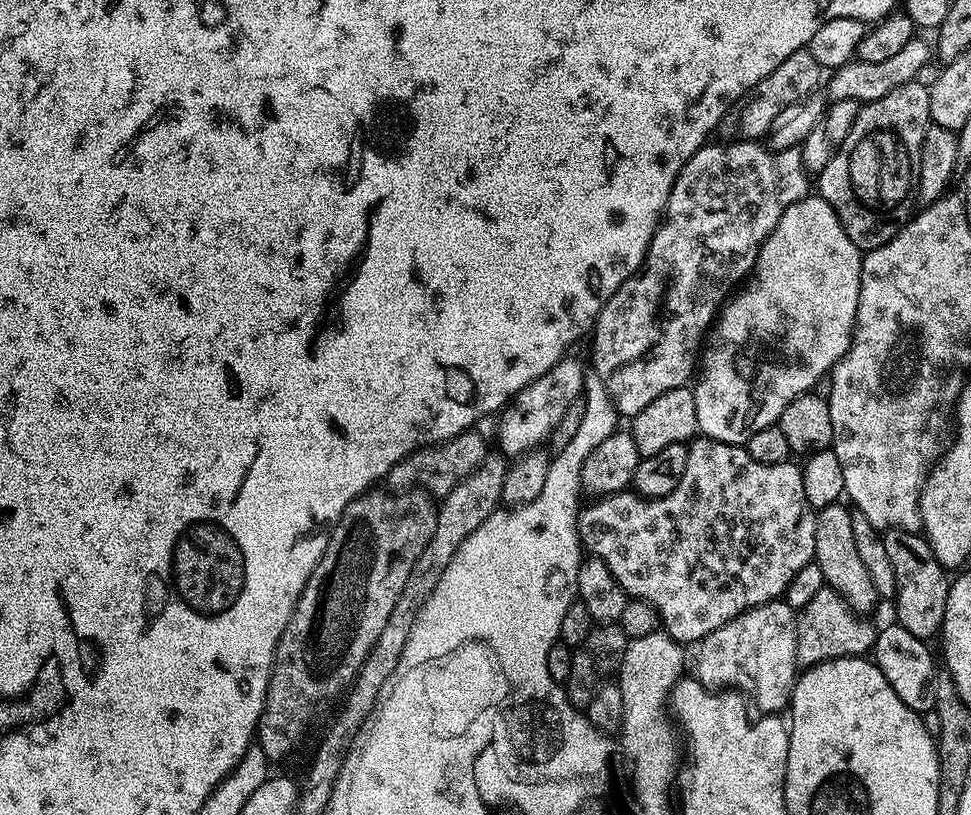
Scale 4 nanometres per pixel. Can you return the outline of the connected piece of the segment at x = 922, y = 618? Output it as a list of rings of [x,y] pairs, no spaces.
[[[889,528],[882,536],[886,546],[886,555],[890,557],[890,566],[894,566],[896,579],[895,623],[900,624],[910,634],[920,640],[931,641],[931,636],[944,627],[946,598],[948,597],[949,573],[938,562],[931,544],[920,532],[907,532],[901,528]]]

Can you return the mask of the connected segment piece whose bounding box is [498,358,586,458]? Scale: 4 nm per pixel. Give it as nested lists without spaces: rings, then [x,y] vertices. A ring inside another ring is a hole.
[[[565,358],[557,362],[542,378],[530,382],[499,413],[500,448],[505,457],[521,458],[528,452],[539,449],[547,441],[553,426],[563,416],[571,413],[572,403],[581,399],[584,391],[585,365],[576,360]],[[508,455],[508,456],[507,456]]]

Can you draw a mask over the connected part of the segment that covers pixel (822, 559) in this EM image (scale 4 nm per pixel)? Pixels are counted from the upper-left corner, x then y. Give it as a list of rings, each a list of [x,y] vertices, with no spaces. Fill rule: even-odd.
[[[843,503],[827,505],[819,509],[816,513],[816,533],[814,534],[814,550],[816,555],[814,561],[821,568],[824,575],[824,582],[827,587],[834,589],[846,602],[861,614],[871,613],[871,608],[878,604],[878,597],[874,590],[874,582],[870,582],[870,574],[866,570],[866,565],[862,563],[862,558],[858,558],[858,550],[854,547],[854,522],[852,512],[847,507],[843,508]]]

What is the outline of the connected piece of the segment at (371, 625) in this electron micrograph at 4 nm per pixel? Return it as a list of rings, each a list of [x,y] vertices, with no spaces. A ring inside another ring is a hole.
[[[369,490],[356,500],[352,500],[350,506],[346,506],[342,518],[335,521],[332,534],[328,537],[326,550],[322,554],[314,574],[310,574],[310,578],[298,598],[296,609],[286,626],[286,630],[280,635],[280,641],[276,647],[276,660],[272,663],[272,673],[270,674],[270,682],[266,690],[264,712],[260,716],[259,722],[256,723],[256,735],[254,737],[255,743],[260,751],[264,753],[265,761],[272,762],[272,760],[286,759],[303,742],[304,735],[307,734],[308,727],[312,724],[312,719],[315,716],[322,715],[327,710],[328,700],[334,699],[335,696],[337,698],[343,697],[348,689],[351,688],[352,683],[356,681],[358,670],[366,662],[374,642],[378,642],[378,634],[382,634],[383,628],[386,627],[386,621],[390,619],[390,613],[393,612],[394,605],[397,604],[398,598],[406,586],[406,580],[410,578],[410,570],[414,570],[414,562],[418,562],[418,558],[422,558],[422,550],[426,550],[426,542],[430,542],[430,538],[434,534],[436,508],[434,504],[431,504],[433,501],[427,495],[421,494],[416,490],[407,494],[393,494],[387,490],[376,491],[380,490]]]

